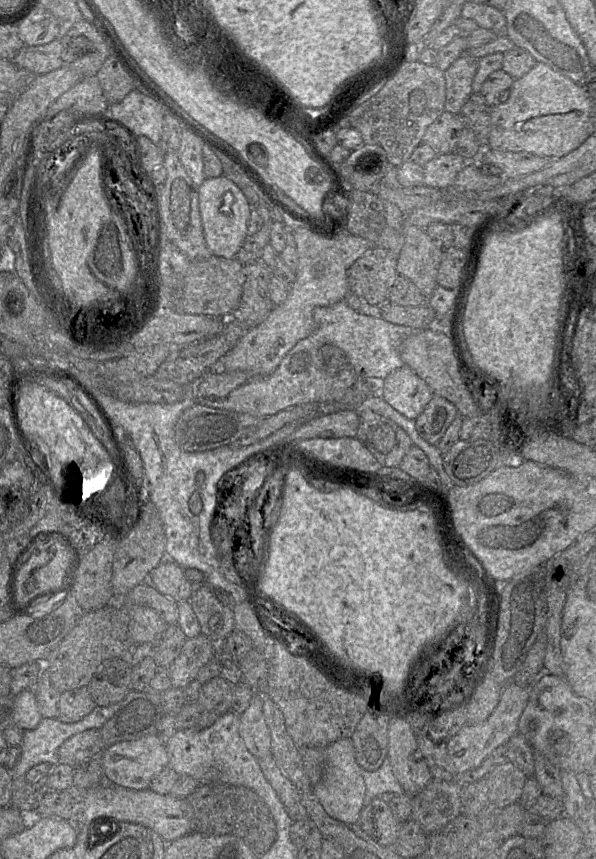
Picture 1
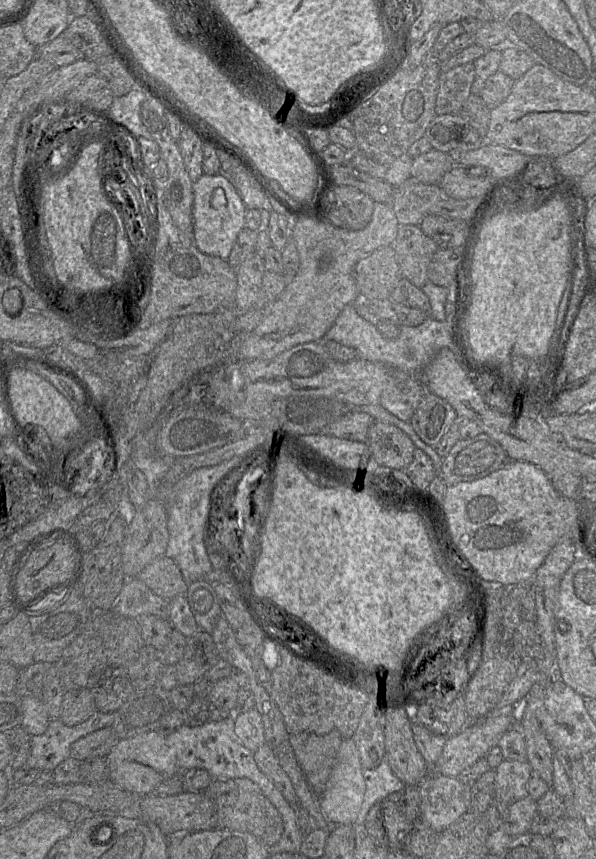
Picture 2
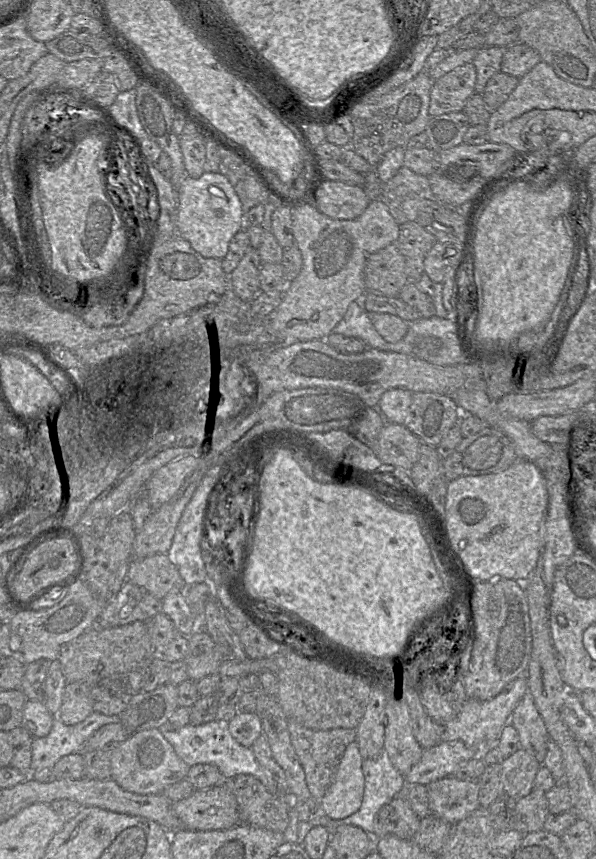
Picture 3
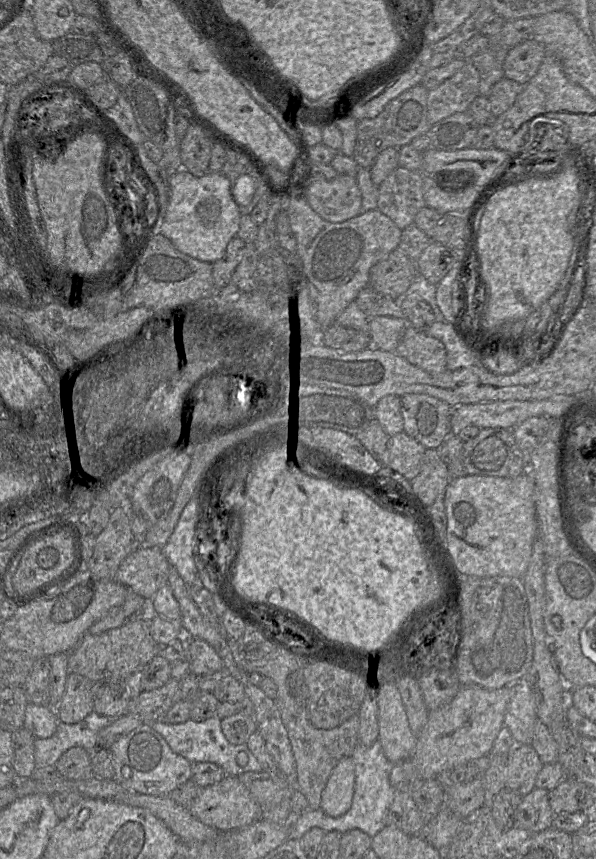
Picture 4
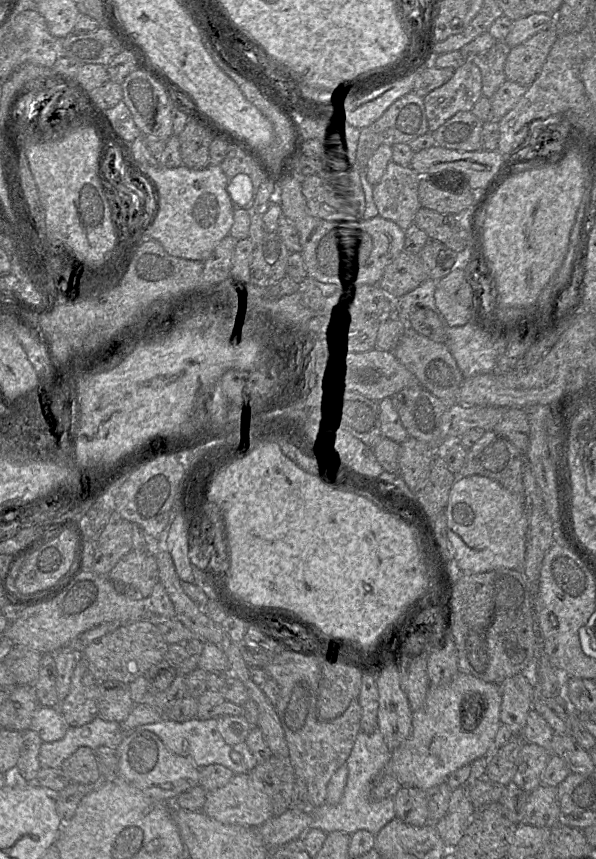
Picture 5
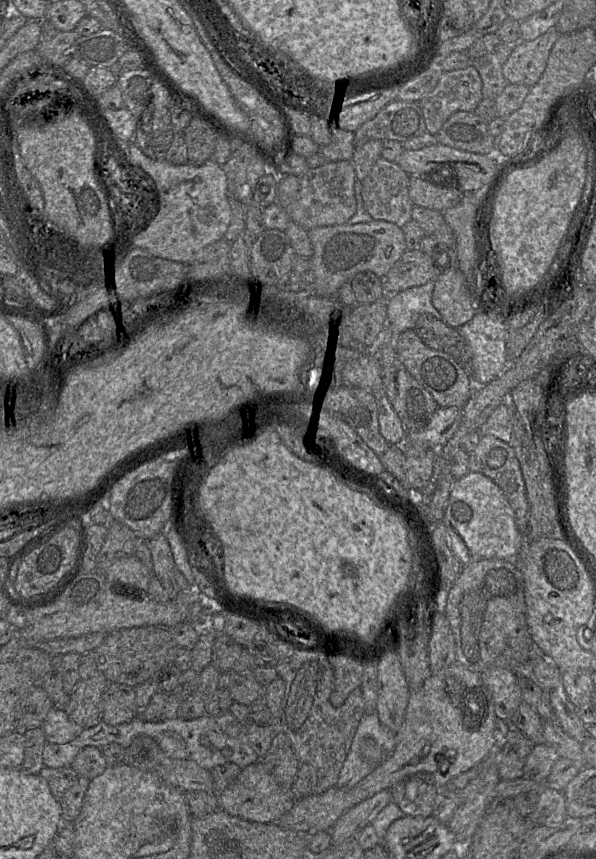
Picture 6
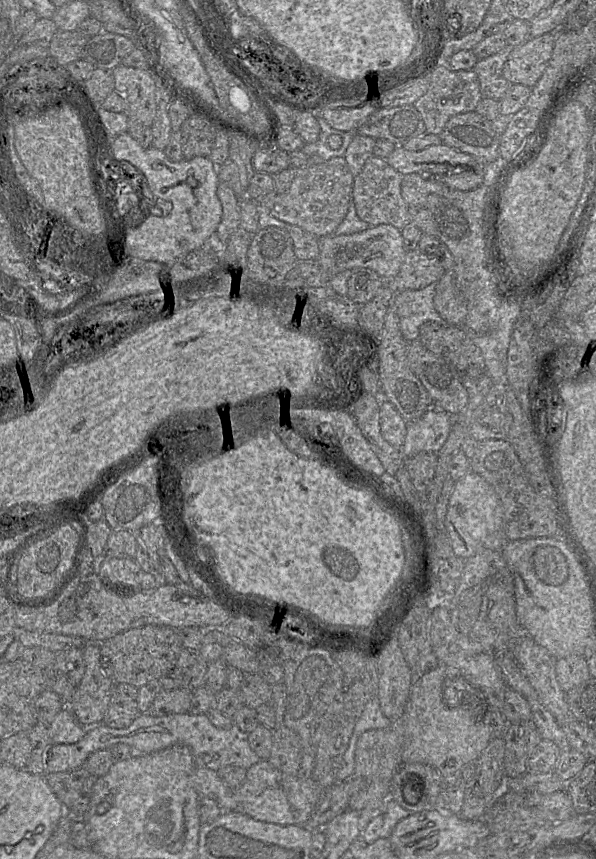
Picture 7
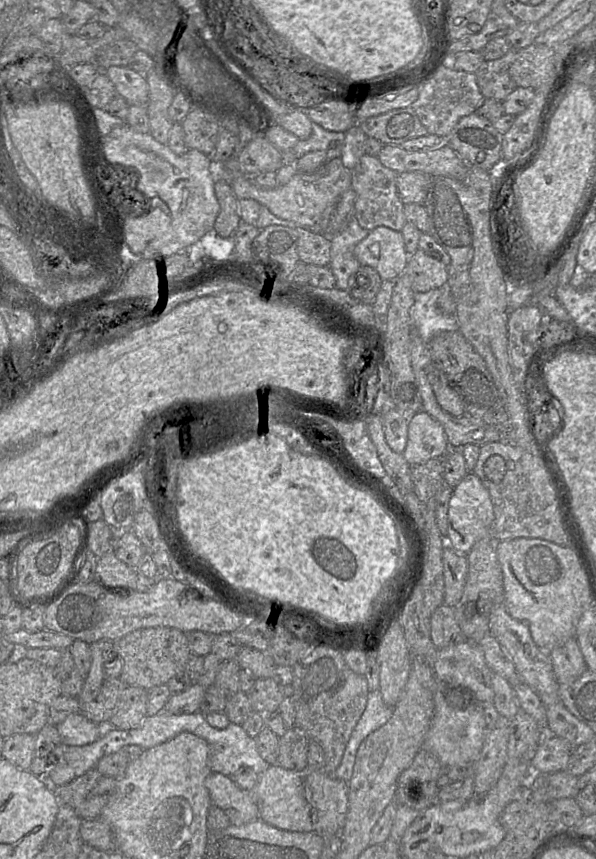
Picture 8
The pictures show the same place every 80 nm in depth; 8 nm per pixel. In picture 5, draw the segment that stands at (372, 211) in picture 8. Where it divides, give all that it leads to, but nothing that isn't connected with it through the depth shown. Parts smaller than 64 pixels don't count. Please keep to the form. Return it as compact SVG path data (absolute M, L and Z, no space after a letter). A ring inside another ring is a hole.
M390 161L379 182L373 186L373 201L377 207L378 215L395 222L403 230L406 230L414 223L415 214L422 207L418 197L420 180L421 175L410 166L403 167Z

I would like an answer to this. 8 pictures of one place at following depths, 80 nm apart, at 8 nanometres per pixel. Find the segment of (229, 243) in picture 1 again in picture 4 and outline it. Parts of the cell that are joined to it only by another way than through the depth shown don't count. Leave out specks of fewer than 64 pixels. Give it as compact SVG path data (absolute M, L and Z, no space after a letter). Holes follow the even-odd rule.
M182 168L169 177L169 186L170 199L161 234L194 259L209 263L221 259L228 243L238 234L241 219L228 178L222 172L196 177Z

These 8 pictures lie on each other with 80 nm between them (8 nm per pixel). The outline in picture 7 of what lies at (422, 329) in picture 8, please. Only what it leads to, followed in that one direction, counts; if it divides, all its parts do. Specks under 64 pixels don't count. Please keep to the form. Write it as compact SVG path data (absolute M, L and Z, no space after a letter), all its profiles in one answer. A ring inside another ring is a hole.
M437 282L419 290L404 290L395 293L396 313L400 320L400 330L406 342L419 339L420 327L425 322L439 325L448 324L434 307Z

